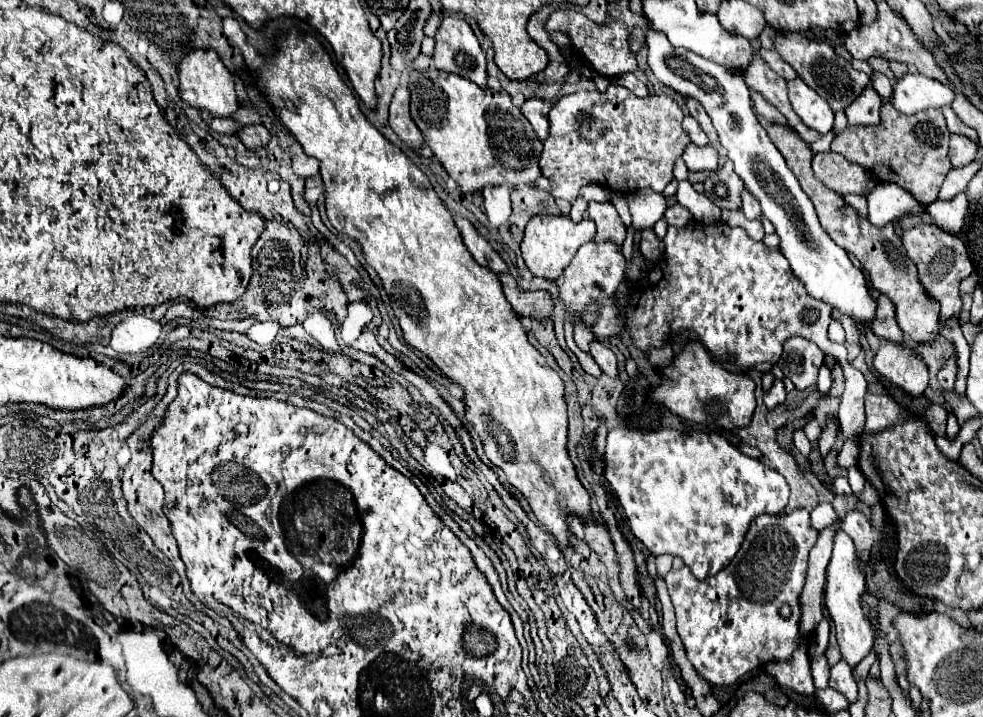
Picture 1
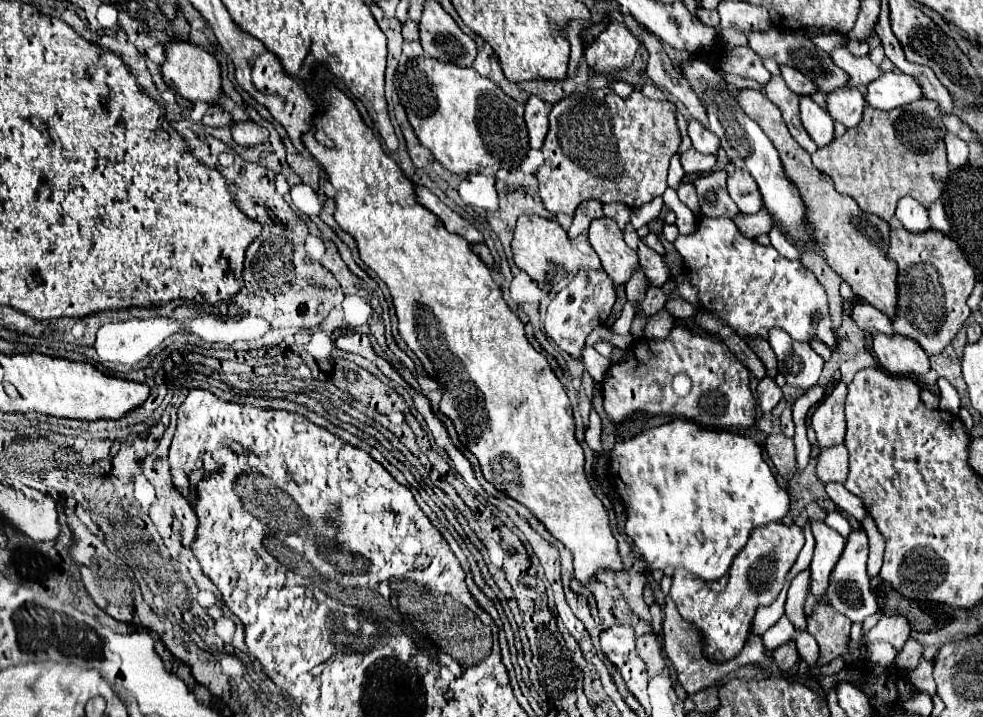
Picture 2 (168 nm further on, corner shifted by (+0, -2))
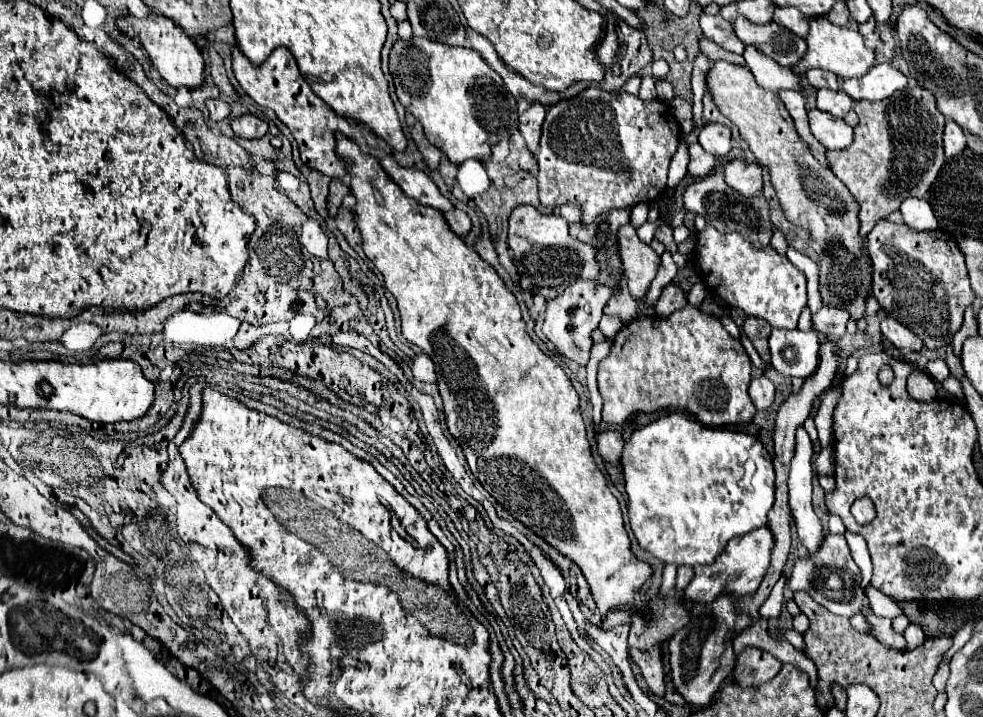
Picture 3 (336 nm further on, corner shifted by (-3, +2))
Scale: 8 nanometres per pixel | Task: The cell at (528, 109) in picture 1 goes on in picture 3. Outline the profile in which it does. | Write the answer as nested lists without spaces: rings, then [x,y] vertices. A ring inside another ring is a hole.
[[[531,104],[529,110],[521,116],[519,120],[519,130],[527,142],[527,148],[535,154],[539,148],[539,138],[541,138],[541,124],[545,120],[545,108],[541,104]]]

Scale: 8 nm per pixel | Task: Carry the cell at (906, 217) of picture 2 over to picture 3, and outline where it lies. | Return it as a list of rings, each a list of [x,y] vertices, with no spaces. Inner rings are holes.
[[[923,198],[903,200],[901,212],[903,212],[905,224],[909,224],[913,230],[933,230],[939,226],[929,202]]]

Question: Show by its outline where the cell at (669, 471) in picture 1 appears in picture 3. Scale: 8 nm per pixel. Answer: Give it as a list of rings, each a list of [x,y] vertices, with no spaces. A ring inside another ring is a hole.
[[[669,414],[665,418],[659,418],[639,430],[635,430],[631,434],[631,438],[625,442],[623,446],[623,474],[625,474],[625,490],[629,496],[629,520],[631,520],[631,528],[635,532],[635,538],[639,542],[639,546],[651,554],[655,554],[657,558],[661,558],[663,562],[671,562],[671,564],[689,564],[689,566],[697,566],[697,564],[711,564],[721,552],[723,546],[733,538],[733,536],[741,536],[747,534],[755,528],[761,528],[767,524],[767,512],[773,506],[775,500],[775,472],[773,472],[773,462],[771,456],[767,454],[767,450],[763,448],[763,444],[755,438],[749,436],[745,432],[733,432],[733,430],[725,430],[725,428],[711,428],[711,426],[703,426],[697,420],[691,420],[683,414]]]

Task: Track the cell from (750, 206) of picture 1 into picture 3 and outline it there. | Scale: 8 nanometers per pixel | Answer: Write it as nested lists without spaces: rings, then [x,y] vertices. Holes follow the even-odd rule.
[[[733,158],[723,168],[725,182],[743,196],[757,196],[763,190],[761,166]]]

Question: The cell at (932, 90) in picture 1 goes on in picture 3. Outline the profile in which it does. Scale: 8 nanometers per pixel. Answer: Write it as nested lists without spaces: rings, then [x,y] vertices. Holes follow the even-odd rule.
[[[889,62],[875,64],[867,74],[859,78],[841,80],[841,88],[853,100],[883,100],[897,90],[907,88],[907,76],[901,70],[893,68]]]

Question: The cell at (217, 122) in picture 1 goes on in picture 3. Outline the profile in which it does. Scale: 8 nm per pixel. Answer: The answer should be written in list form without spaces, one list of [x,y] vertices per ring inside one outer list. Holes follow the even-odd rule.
[[[209,98],[209,100],[205,102],[205,106],[207,106],[207,110],[209,110],[209,118],[211,118],[211,120],[223,120],[223,118],[227,118],[227,116],[231,114],[231,106],[229,106],[227,102],[223,102],[223,100],[213,100],[213,98]]]

